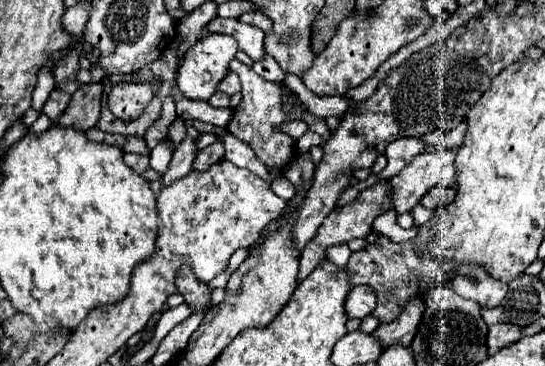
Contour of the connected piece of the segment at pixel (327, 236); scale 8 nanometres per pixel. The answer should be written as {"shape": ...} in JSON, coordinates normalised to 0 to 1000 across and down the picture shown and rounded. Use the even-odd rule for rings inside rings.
{"shape":[[[694,495],[686,511],[672,516],[661,527],[657,549],[642,555],[642,560],[631,560],[628,571],[620,577],[609,577],[609,587],[602,587],[602,598],[594,598],[594,609],[583,620],[580,642],[561,664],[561,675],[554,680],[554,697],[550,697],[550,730],[547,730],[547,762],[543,773],[550,773],[558,757],[565,757],[594,708],[598,708],[598,680],[602,675],[613,675],[613,669],[628,669],[628,664],[639,664],[646,653],[668,653],[679,626],[683,626],[683,604],[712,577],[719,566],[716,555],[716,516],[712,516],[712,500],[708,495]]]}

